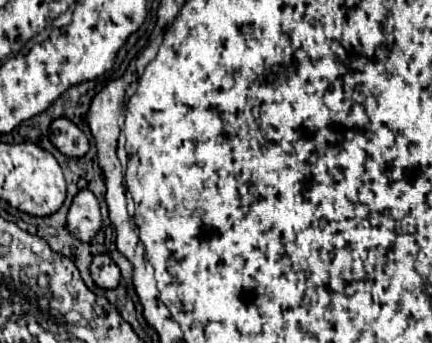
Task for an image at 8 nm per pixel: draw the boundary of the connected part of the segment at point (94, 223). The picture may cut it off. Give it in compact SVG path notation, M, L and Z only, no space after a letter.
M83 189L75 195L67 213L67 223L69 231L79 241L89 241L95 237L95 233L101 227L101 211L99 211L99 201L91 191Z

